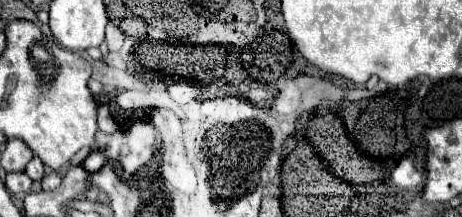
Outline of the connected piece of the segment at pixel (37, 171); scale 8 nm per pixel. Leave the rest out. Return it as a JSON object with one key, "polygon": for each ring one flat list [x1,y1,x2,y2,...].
{"polygon":[[32,157,32,161,26,165,26,169,24,169,24,171,28,173,28,177,30,177,30,179,40,181,40,179,44,177,44,163,42,163,42,161,38,161,36,157]]}

